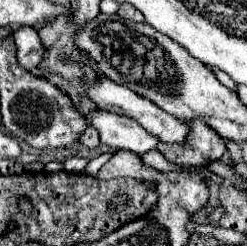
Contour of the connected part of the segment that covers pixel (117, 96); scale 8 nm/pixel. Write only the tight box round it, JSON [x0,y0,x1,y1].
[88,76,190,144]

